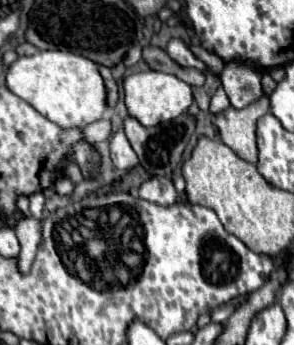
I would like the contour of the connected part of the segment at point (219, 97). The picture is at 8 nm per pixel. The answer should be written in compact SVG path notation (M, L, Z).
M219 86L217 92L215 92L213 98L211 98L211 112L217 114L217 112L223 112L225 108L229 108L229 98L227 98L223 86Z

